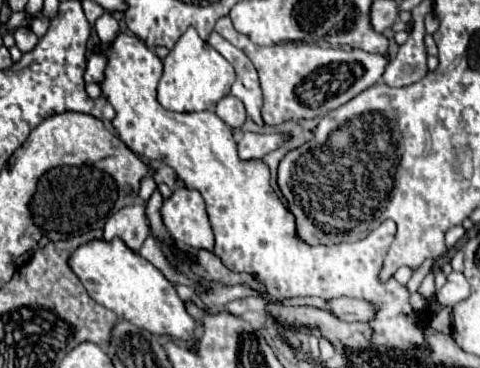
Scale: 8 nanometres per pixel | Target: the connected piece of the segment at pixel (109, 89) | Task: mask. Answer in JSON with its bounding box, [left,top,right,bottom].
[93,32,423,348]

